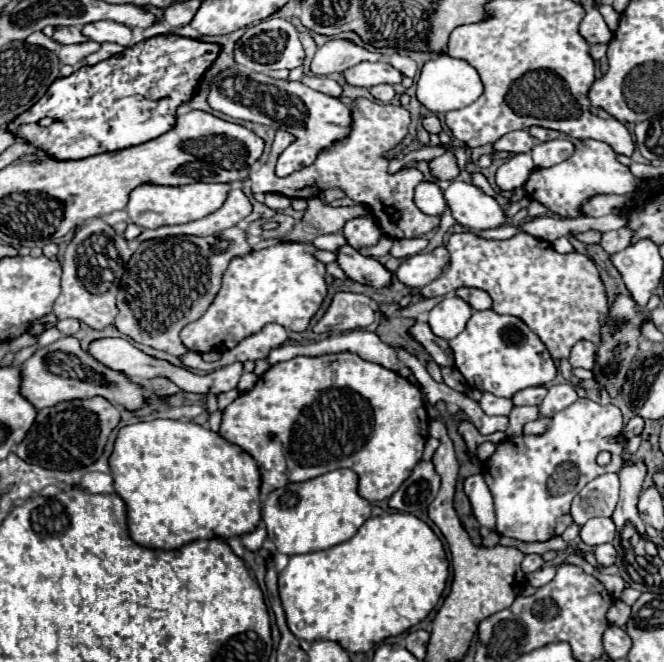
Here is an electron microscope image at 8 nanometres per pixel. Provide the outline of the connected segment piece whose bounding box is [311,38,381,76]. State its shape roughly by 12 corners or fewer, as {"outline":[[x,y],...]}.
{"outline":[[333,38],[317,48],[311,74],[345,72],[381,56]]}

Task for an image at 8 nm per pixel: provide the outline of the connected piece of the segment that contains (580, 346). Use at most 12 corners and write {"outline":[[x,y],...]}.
{"outline":[[587,340],[573,346],[569,362],[573,368],[593,368],[597,346]]}

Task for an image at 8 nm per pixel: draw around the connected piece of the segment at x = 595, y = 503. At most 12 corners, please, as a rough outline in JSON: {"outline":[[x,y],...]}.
{"outline":[[617,474],[591,480],[571,504],[583,526],[611,516],[619,500]]}

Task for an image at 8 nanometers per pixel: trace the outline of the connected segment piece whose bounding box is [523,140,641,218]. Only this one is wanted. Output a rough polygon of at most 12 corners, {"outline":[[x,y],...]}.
{"outline":[[577,140],[571,158],[535,168],[527,198],[561,218],[597,194],[639,192],[609,144]]}

